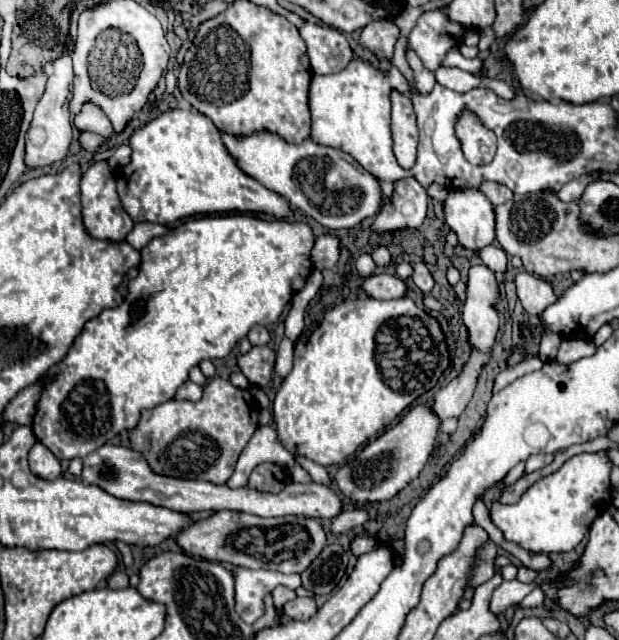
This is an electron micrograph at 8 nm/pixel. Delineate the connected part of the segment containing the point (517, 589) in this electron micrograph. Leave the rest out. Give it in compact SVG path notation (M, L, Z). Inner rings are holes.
M517 579L515 581L503 581L493 593L493 613L501 615L501 613L505 613L505 609L519 605L523 601L523 597L527 593L531 593L533 589L535 589L533 583L525 585Z

